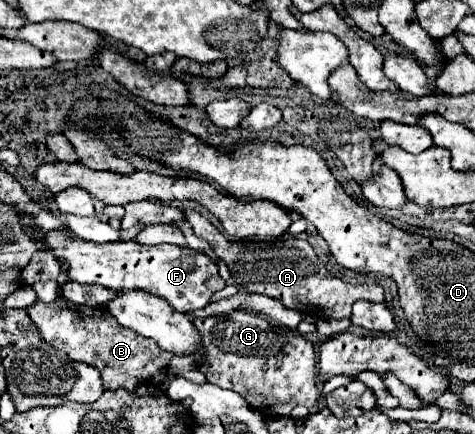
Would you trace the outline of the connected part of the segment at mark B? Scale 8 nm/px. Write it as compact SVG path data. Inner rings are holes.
M59 297L55 303L35 303L29 307L29 317L37 325L39 335L51 343L53 347L65 351L73 361L83 361L95 369L99 369L105 389L127 389L135 391L141 383L145 383L155 371L167 367L171 353L165 353L153 339L141 337L139 333L121 327L107 309L89 309L75 307L65 297Z

